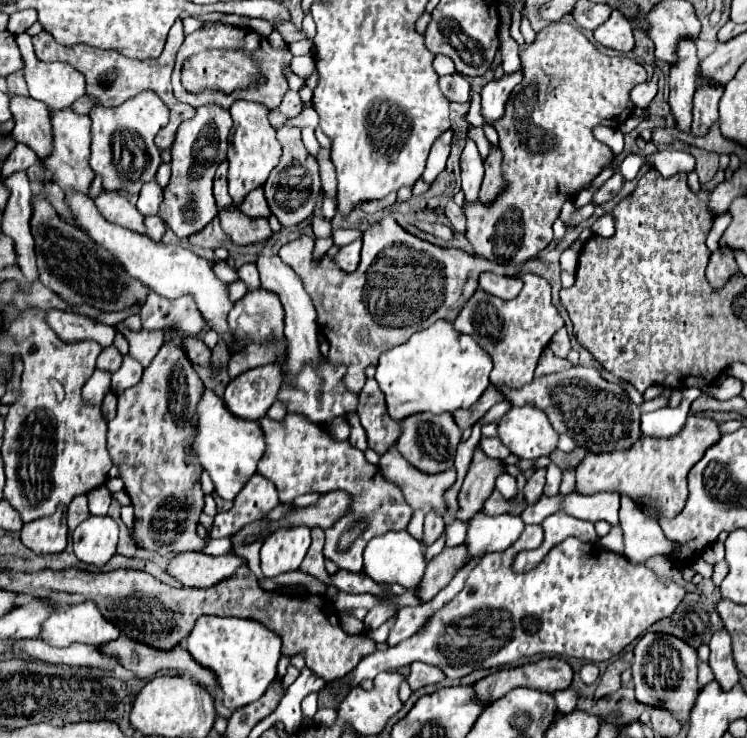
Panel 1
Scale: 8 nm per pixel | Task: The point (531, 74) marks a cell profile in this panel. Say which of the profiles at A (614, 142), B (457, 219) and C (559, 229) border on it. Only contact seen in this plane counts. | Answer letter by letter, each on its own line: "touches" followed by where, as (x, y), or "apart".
A: touches (601, 141)
B: touches (465, 219)
C: touches (553, 233)

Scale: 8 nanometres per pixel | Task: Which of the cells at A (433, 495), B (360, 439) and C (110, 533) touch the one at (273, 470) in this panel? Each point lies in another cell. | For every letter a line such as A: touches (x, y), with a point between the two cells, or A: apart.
A: touches (396, 485)
B: touches (354, 447)
C: apart

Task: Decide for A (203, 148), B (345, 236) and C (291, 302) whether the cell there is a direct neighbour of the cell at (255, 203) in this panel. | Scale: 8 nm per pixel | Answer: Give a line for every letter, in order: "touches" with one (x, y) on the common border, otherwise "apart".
A: apart
B: apart
C: apart

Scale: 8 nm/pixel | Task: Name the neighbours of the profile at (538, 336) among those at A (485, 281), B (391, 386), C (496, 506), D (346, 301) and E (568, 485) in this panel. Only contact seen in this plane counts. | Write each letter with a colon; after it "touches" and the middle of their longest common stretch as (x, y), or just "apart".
A: touches (501, 297)
B: touches (479, 346)
C: apart
D: touches (464, 305)
E: apart

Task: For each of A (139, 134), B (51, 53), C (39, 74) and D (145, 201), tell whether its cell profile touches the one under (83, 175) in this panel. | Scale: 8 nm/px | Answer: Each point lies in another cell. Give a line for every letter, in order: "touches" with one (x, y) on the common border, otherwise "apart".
A: touches (90, 146)
B: touches (77, 113)
C: touches (59, 110)
D: apart

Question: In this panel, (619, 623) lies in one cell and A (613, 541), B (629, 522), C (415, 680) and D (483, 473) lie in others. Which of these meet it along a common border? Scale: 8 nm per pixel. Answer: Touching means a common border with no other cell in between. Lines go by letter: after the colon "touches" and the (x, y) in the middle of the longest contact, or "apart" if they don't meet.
A: touches (609, 549)
B: touches (630, 561)
C: touches (430, 665)
D: apart

